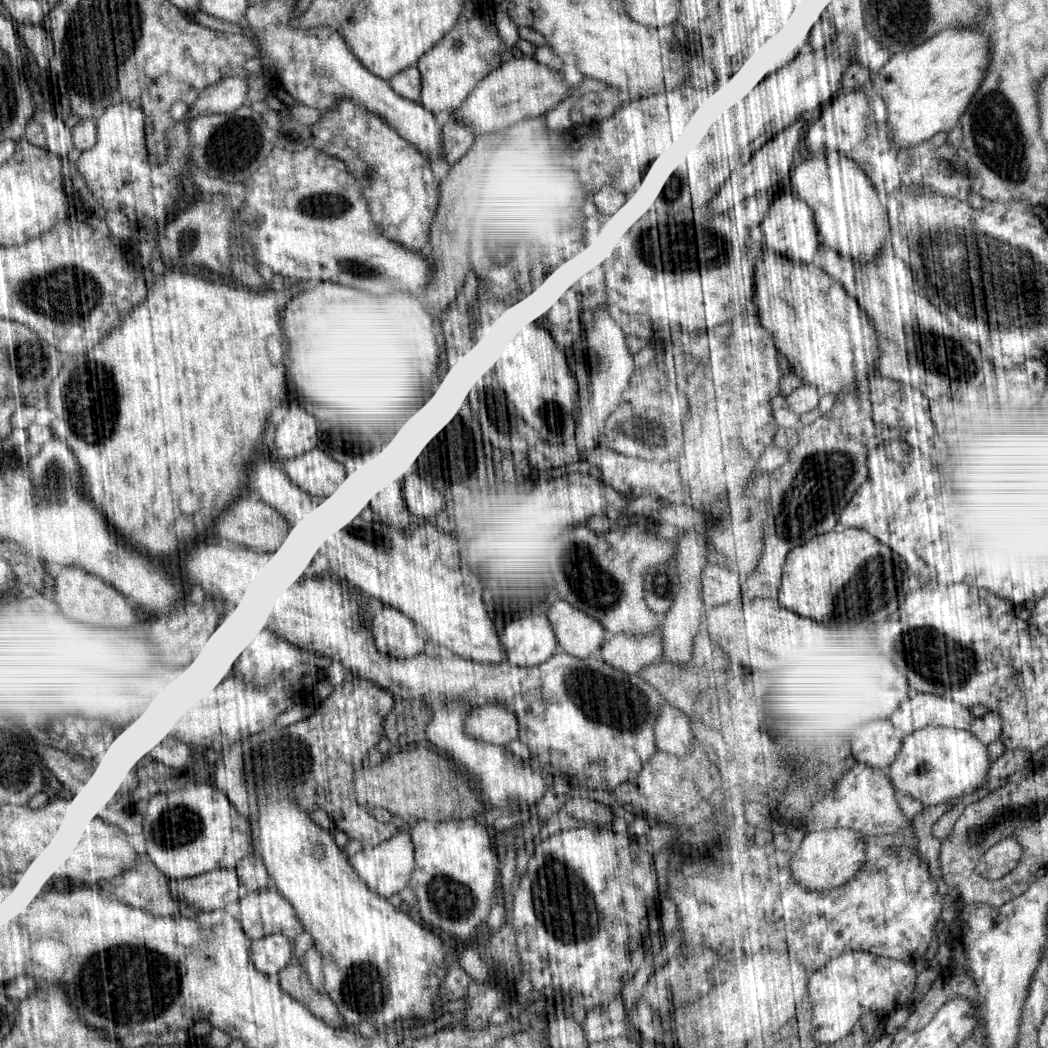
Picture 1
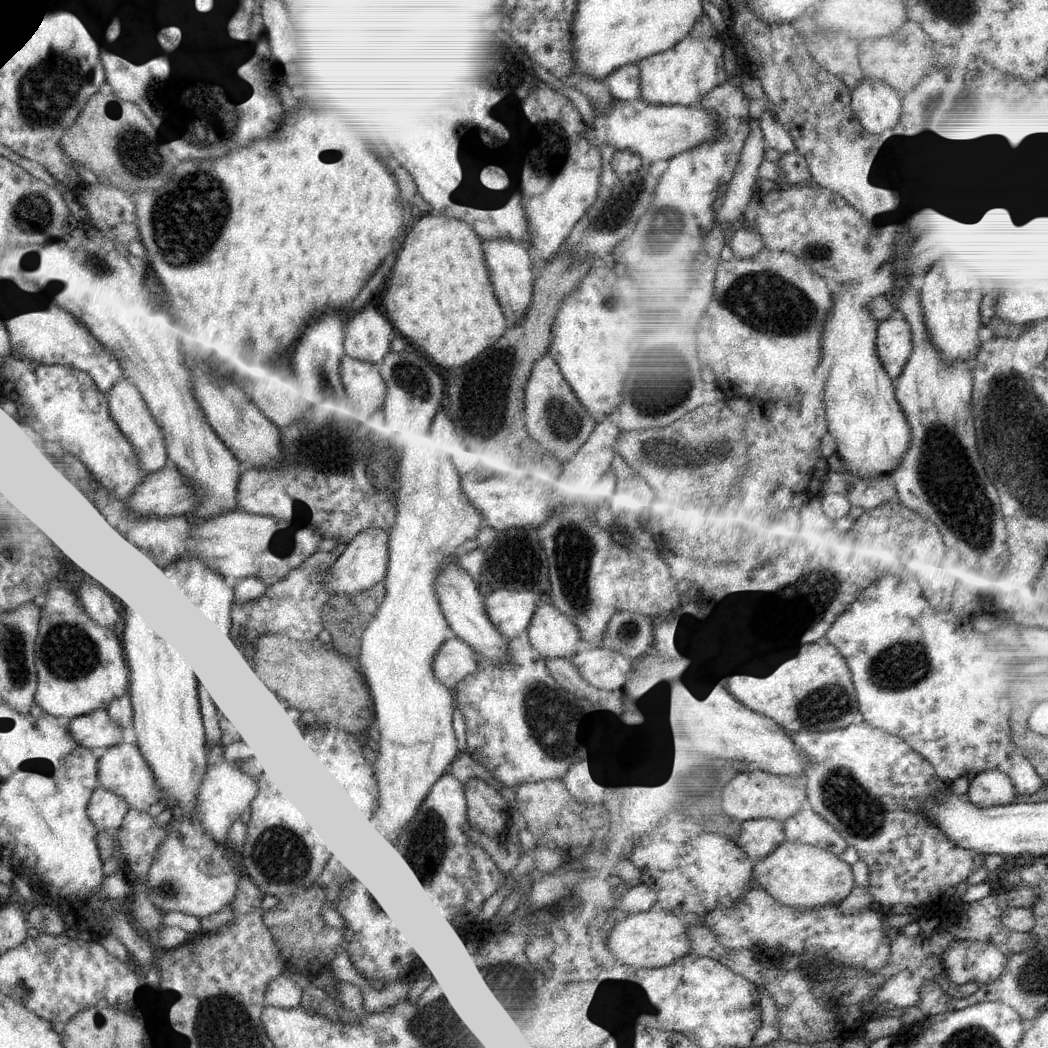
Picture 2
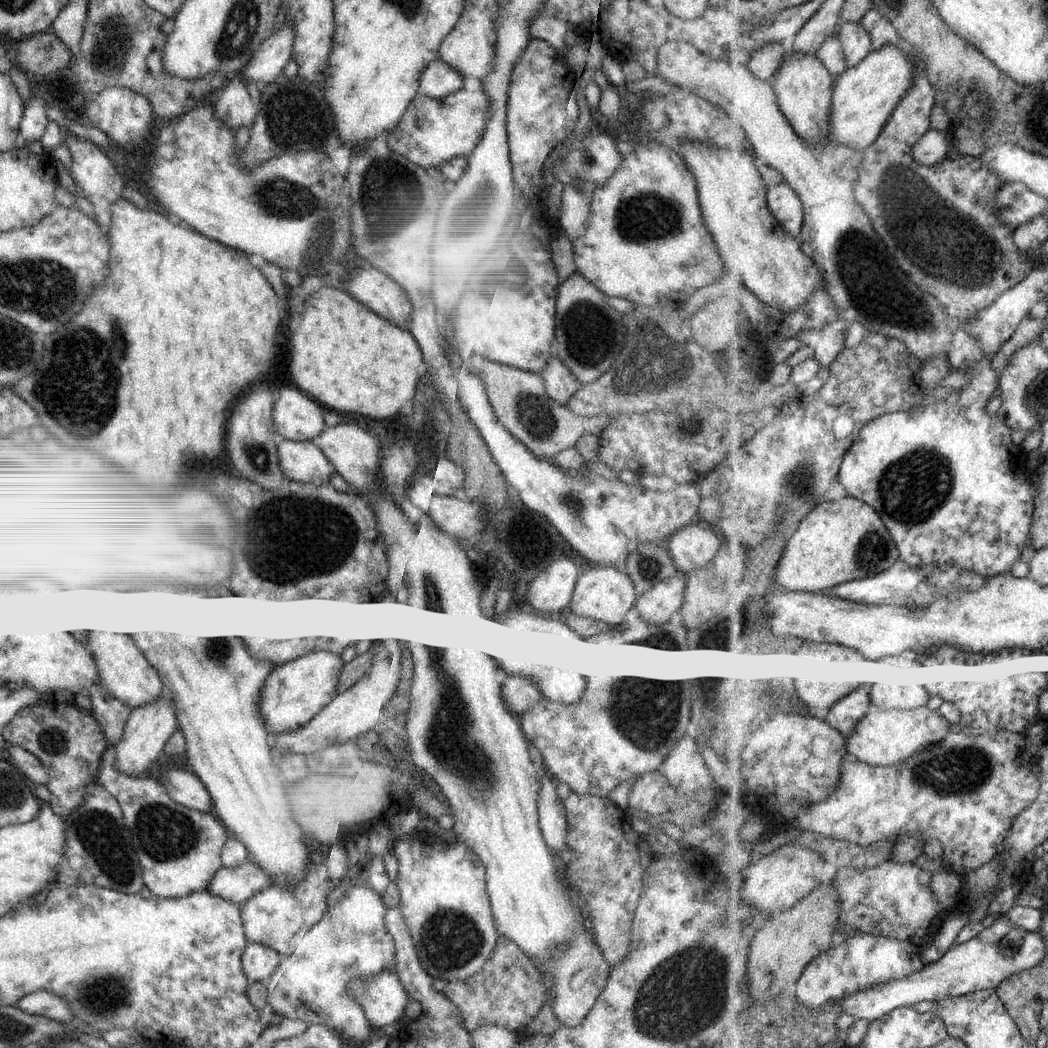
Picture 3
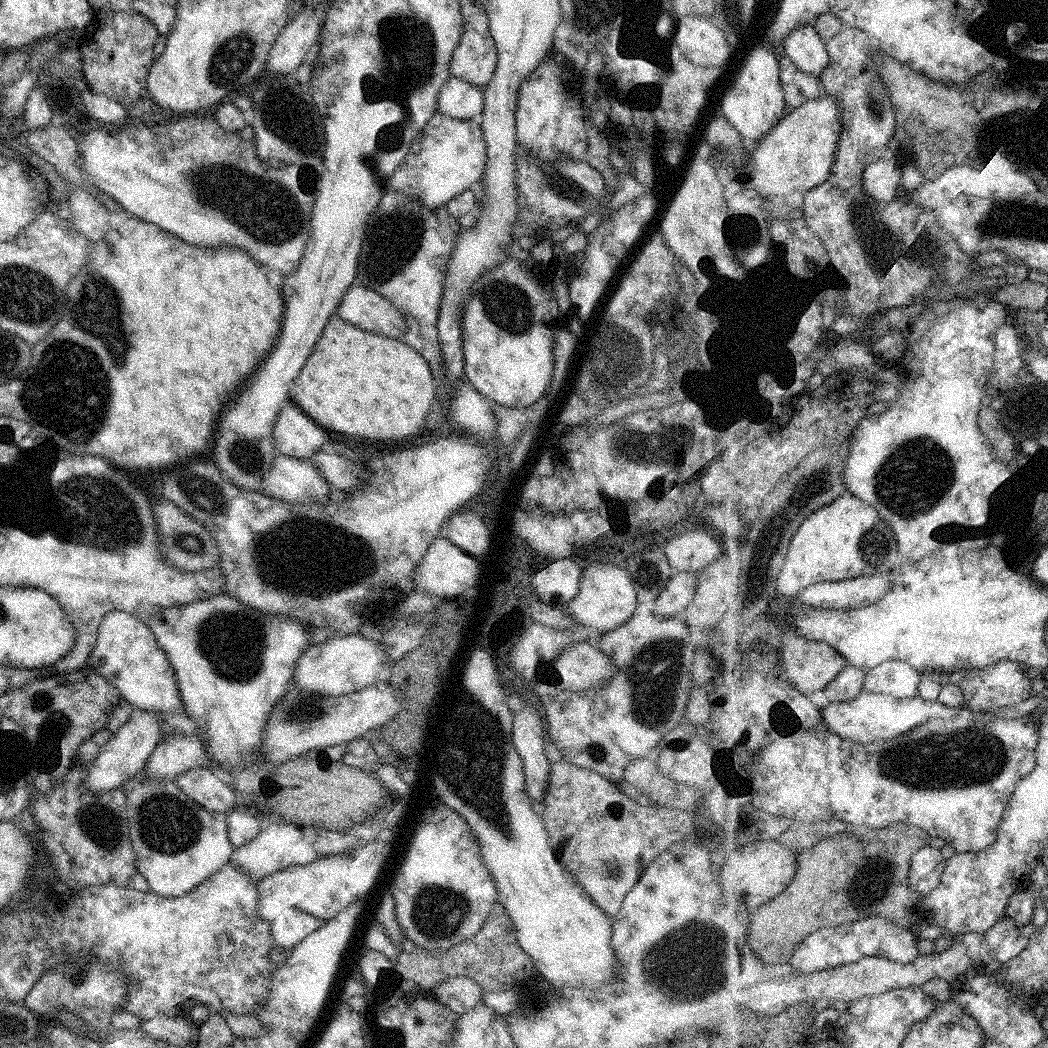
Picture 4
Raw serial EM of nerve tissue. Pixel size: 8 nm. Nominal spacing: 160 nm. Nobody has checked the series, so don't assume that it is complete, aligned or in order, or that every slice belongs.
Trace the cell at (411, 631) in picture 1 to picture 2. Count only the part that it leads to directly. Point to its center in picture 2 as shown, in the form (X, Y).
(363, 564)

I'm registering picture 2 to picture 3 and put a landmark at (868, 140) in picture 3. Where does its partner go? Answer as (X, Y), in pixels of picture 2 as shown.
(991, 326)

